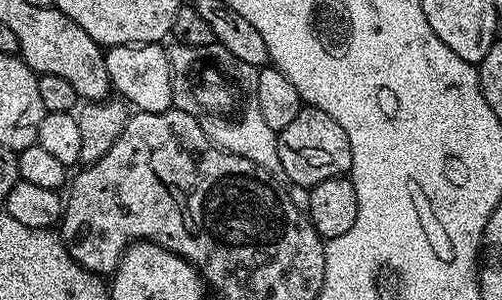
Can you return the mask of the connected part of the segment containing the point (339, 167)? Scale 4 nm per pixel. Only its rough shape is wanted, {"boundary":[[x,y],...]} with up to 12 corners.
{"boundary":[[303,106],[277,132],[285,178],[309,189],[355,166],[348,133]]}

